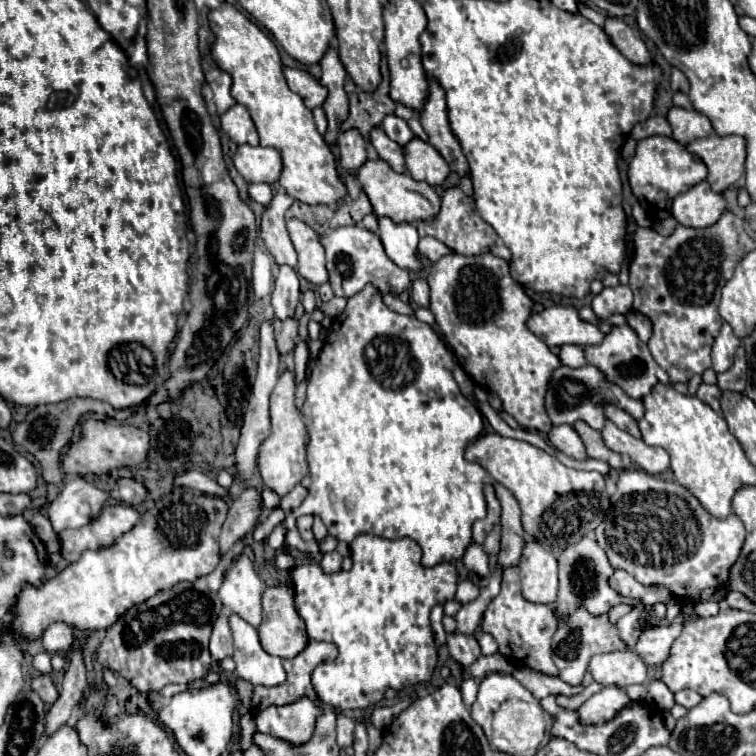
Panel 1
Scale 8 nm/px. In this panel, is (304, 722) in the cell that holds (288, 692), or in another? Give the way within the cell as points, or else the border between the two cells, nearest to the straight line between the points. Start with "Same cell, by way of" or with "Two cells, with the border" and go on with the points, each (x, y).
Two cells, with the border (255, 715), (260, 714), (260, 712), (263, 712), (270, 706), (292, 704), (292, 702), (304, 696), (317, 700)

